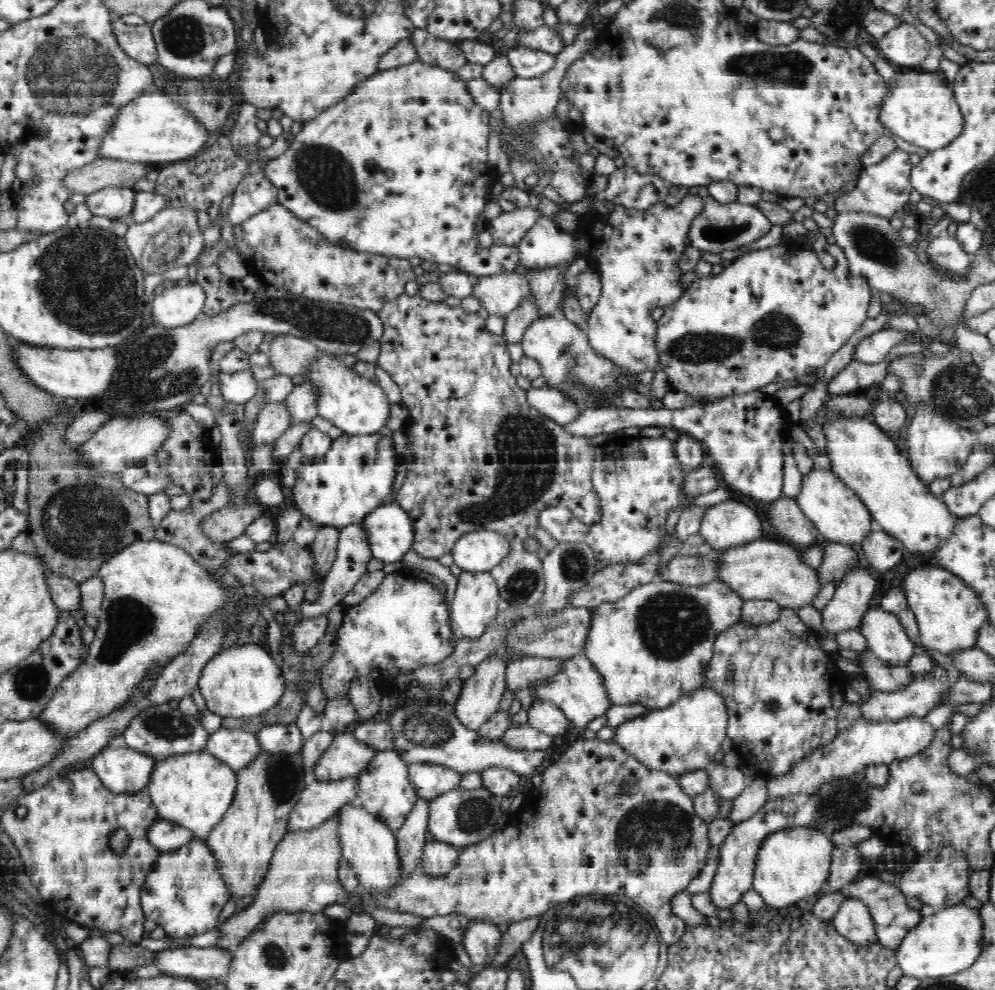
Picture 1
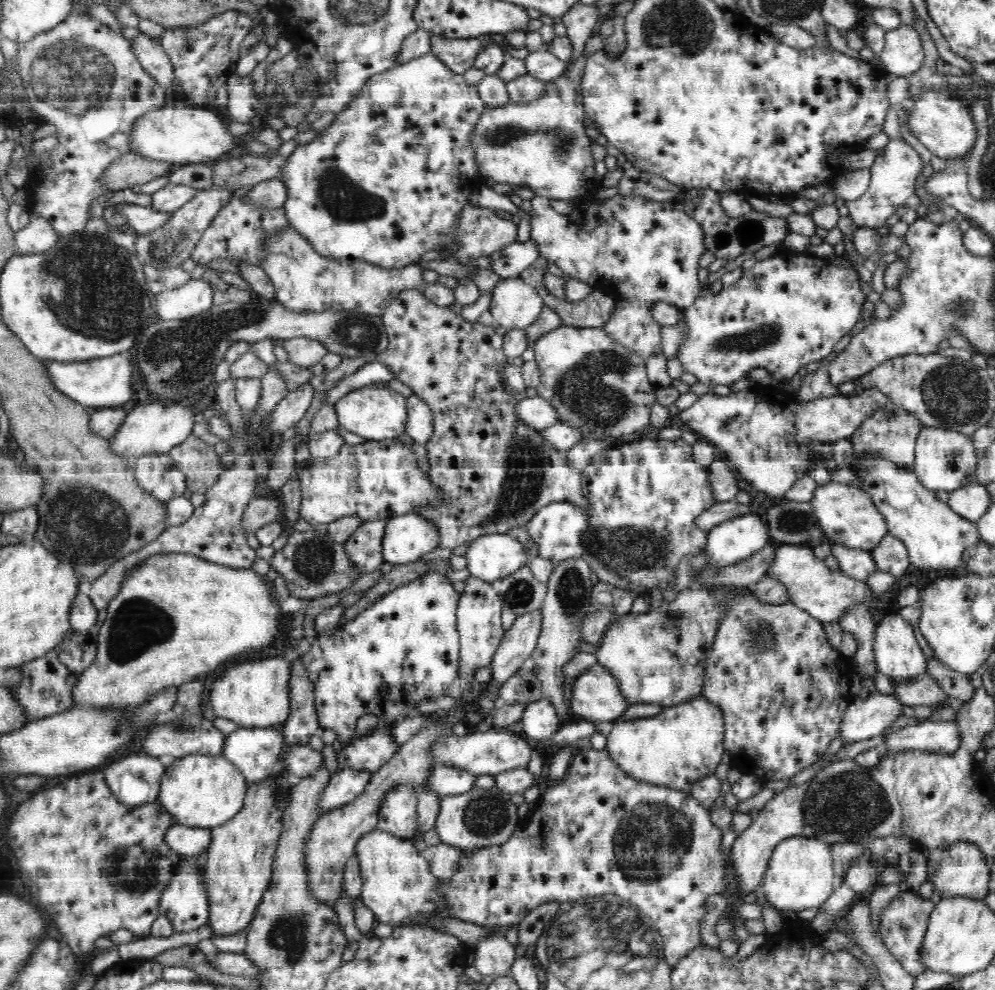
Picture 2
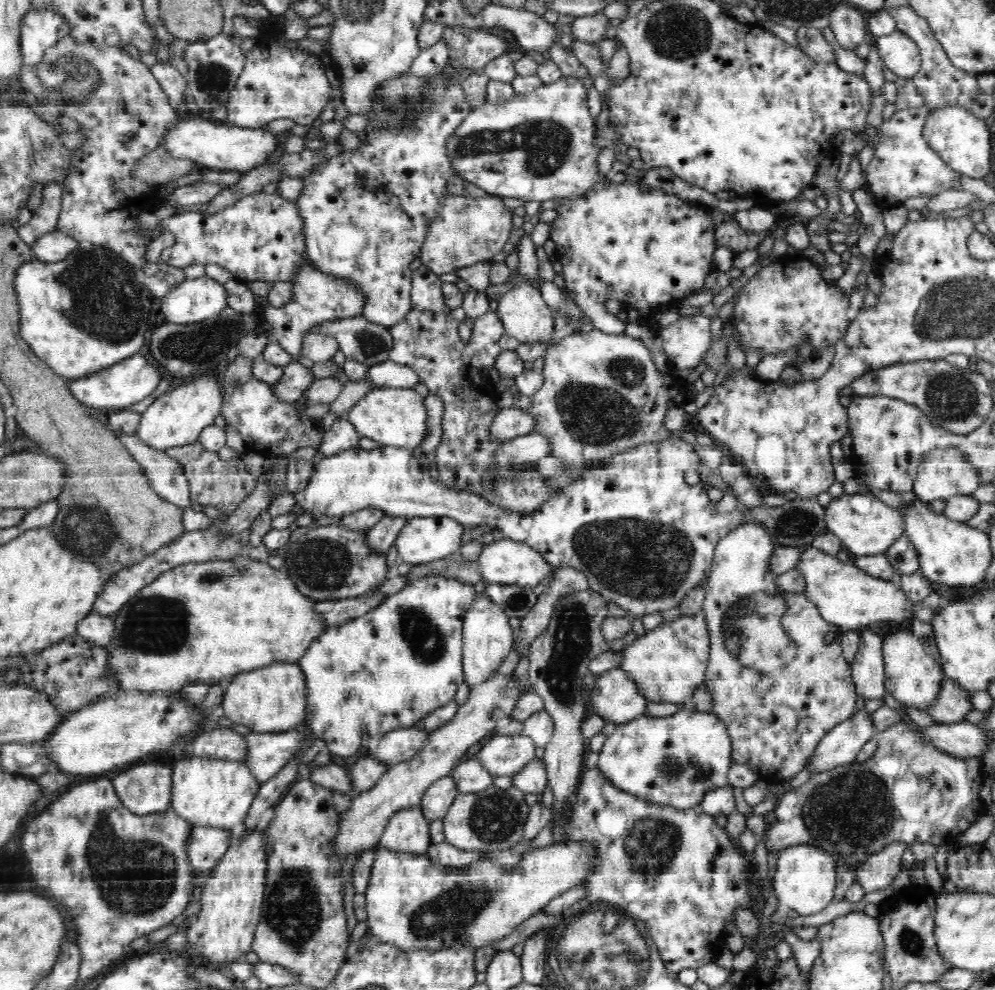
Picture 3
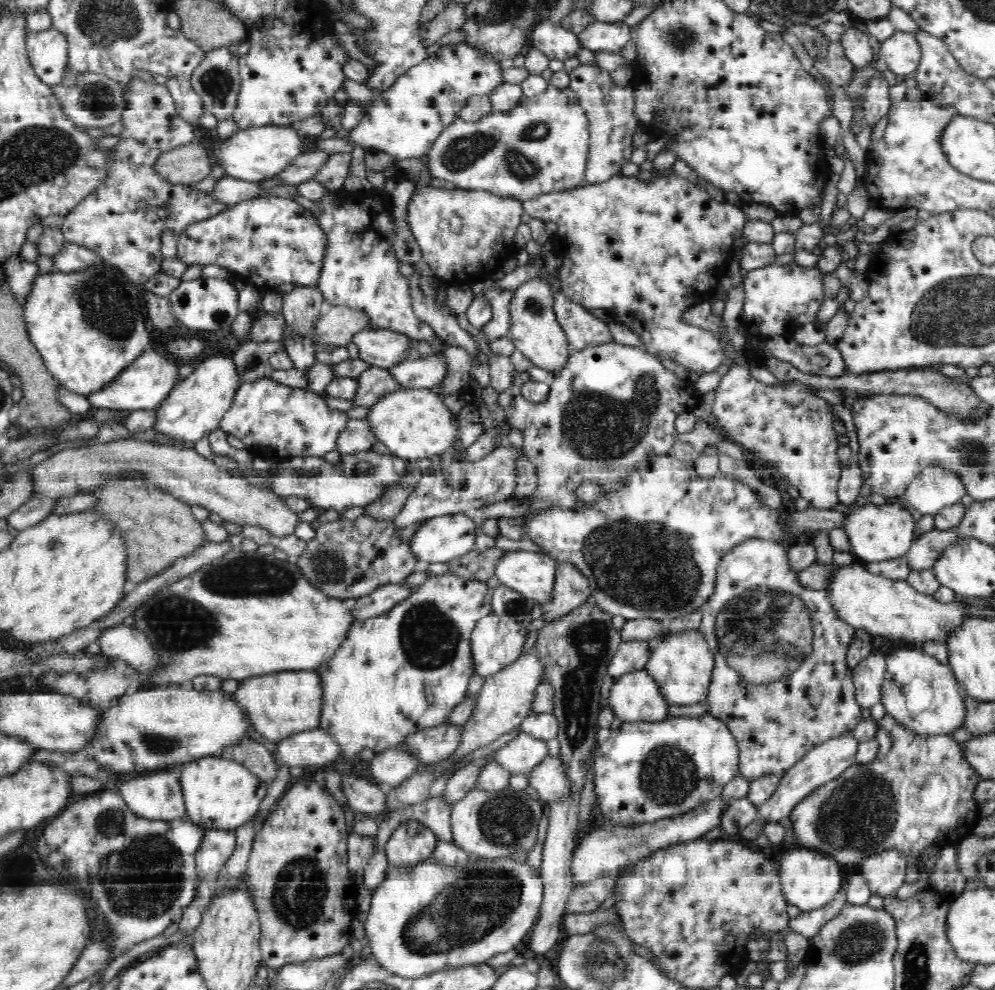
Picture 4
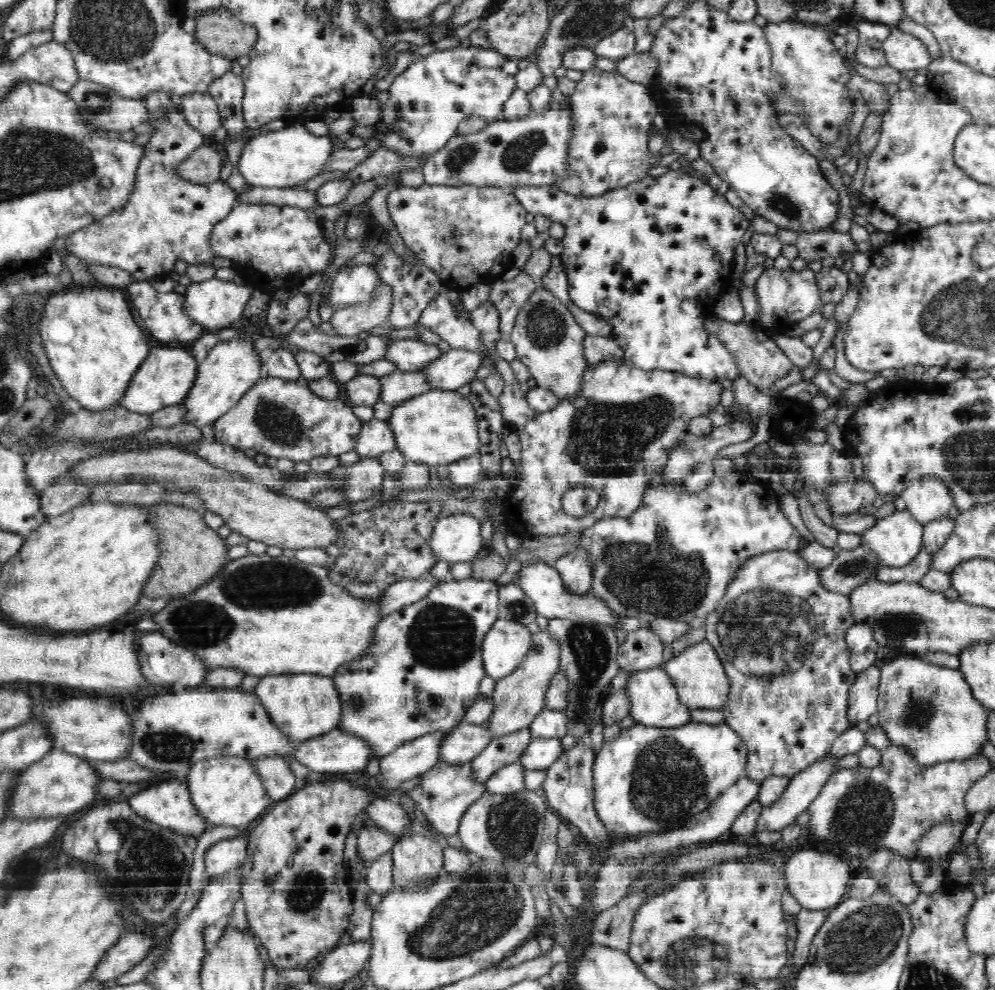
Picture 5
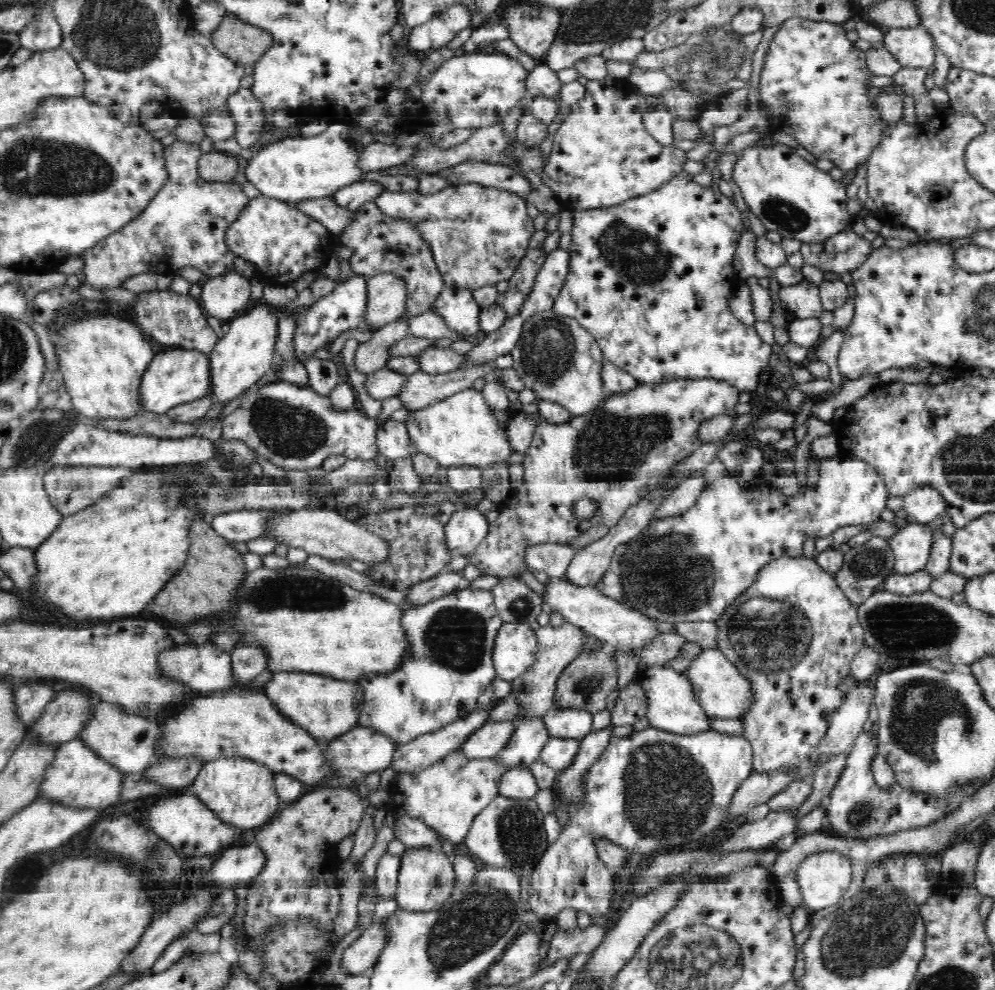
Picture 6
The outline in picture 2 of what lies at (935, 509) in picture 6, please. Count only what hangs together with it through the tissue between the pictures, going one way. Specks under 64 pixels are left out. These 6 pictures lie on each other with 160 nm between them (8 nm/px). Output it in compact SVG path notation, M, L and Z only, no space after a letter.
M925 426L915 444L913 471L928 491L944 490L951 493L962 487L971 486L970 477L978 468L978 456L971 444L971 436L956 431Z

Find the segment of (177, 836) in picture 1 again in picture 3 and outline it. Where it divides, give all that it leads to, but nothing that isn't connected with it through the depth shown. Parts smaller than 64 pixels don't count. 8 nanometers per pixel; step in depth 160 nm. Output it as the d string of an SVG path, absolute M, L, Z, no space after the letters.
M204 826L193 828L193 838L187 841L187 844L189 844L190 865L195 869L196 874L205 879L212 874L212 870L225 855L234 835L233 830L222 828Z

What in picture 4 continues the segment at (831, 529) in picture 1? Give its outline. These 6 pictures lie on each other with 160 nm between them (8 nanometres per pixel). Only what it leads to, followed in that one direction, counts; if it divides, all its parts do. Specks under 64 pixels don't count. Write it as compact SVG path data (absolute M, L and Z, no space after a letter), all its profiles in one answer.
M867 503L863 507L854 508L845 514L841 524L848 537L850 552L863 562L882 562L890 559L900 559L908 552L915 539L912 532L915 528L910 511L897 504L874 505Z

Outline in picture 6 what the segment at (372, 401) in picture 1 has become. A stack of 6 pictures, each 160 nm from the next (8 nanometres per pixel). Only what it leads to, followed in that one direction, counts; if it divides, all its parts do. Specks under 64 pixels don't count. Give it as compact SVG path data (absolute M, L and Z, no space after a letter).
M462 390L426 408L413 410L404 423L418 453L434 458L440 467L460 465L482 469L496 462L508 462L508 456L514 450L508 439L508 430L504 432L496 424L490 405L486 403L483 392L478 390Z

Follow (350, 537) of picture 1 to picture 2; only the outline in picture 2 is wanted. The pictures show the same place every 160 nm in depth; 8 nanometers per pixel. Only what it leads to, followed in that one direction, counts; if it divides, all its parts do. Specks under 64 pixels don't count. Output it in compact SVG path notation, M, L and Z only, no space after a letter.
M386 518L364 521L345 541L344 545L352 563L365 569L365 573L380 569L384 562L382 539Z

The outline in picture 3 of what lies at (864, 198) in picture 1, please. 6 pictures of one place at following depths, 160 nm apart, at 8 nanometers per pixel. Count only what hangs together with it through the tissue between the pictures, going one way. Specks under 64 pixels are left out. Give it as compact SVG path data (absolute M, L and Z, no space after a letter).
M928 104L920 107L897 109L888 121L878 128L875 155L867 166L864 187L874 196L880 209L885 210L902 205L907 198L934 196L940 191L952 190L956 171L946 164L942 157L930 148L924 129L934 109Z

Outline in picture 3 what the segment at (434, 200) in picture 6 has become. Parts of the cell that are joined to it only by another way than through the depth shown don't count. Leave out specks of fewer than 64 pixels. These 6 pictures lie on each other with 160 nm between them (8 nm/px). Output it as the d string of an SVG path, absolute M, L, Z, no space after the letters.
M448 195L439 200L437 213L426 226L419 256L424 266L438 275L472 266L496 256L510 238L512 209L494 195L470 198L464 195Z

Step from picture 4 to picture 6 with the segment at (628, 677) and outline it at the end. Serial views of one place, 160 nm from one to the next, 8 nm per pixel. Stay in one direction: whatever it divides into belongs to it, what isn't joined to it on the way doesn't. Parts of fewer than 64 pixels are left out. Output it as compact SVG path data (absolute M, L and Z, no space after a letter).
M664 665L642 669L635 680L646 693L646 718L649 726L679 735L696 735L712 730L712 719L697 699L695 689L687 676Z

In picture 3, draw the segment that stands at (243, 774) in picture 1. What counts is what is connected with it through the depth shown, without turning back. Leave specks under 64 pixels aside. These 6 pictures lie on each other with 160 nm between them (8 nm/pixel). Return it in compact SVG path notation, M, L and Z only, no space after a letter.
M266 828L263 832L233 830L235 835L230 846L202 886L201 909L196 921L186 929L188 947L194 952L198 950L198 954L206 958L208 964L216 964L216 968L224 968L226 962L238 960L244 952L253 951L267 880L264 832Z

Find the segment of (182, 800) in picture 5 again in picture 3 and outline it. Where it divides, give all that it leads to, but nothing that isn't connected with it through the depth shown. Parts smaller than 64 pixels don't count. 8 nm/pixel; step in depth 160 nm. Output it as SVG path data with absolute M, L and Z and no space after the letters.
M171 763L141 764L117 773L110 781L123 806L134 811L135 815L164 815L172 808Z

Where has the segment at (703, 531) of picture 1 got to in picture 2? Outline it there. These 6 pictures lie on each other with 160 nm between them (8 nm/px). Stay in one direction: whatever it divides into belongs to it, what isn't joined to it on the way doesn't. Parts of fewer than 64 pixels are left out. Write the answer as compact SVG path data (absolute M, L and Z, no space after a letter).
M748 512L713 526L704 550L712 569L717 571L748 558L768 545L769 539L766 522L756 513Z

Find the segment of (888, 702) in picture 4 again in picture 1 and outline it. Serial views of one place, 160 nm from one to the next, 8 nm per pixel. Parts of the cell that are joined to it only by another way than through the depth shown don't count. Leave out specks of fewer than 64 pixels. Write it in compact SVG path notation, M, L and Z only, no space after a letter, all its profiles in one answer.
M869 608L860 631L867 640L867 650L892 666L908 666L913 658L914 646L911 637L902 626L897 613L882 608Z

